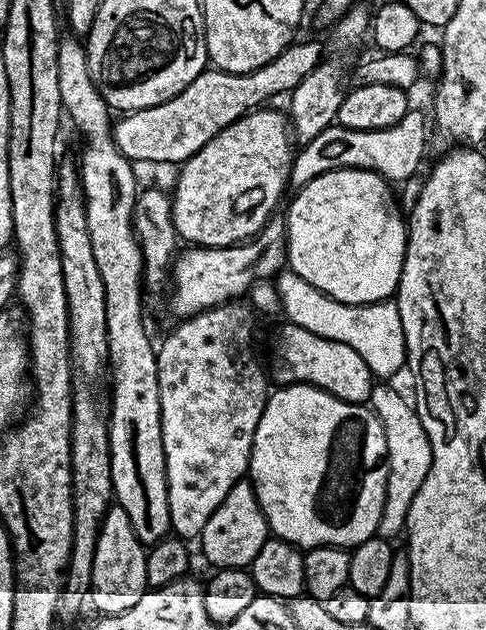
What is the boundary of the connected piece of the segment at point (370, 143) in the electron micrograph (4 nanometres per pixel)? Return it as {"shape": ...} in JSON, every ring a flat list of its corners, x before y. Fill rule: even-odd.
{"shape":[[414,108,407,109,406,115,402,117,395,126,389,126,383,130,357,130,356,128,348,128,347,126,332,125,328,128,324,128,324,132,320,132,320,136,315,136,312,140,308,140,302,147,302,151,299,149,294,155,294,162,290,165,290,181,289,185,294,188,306,188,309,187,309,184,312,180,316,180,316,176,321,174,327,174,329,170,341,170,343,168,353,168,356,170,371,170,377,174,382,175,386,179,387,183,394,184,394,182,402,182,405,178,410,178,418,170,418,165,422,162,422,157,426,154,426,122,428,126,428,118,421,114,420,111,414,110]]}

